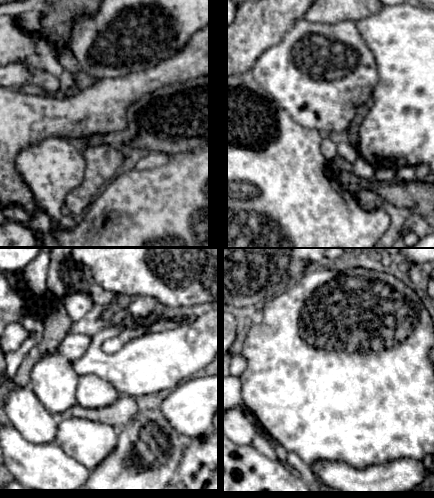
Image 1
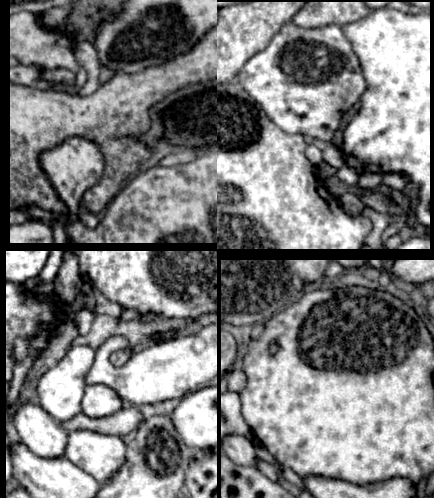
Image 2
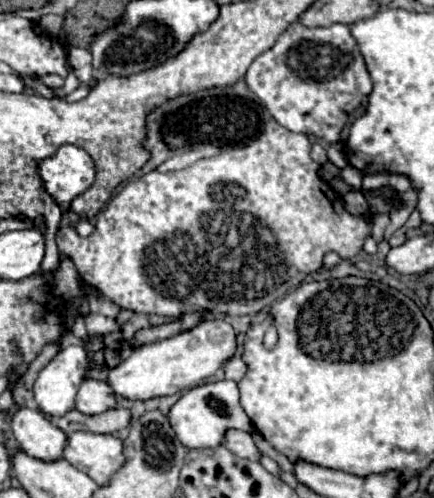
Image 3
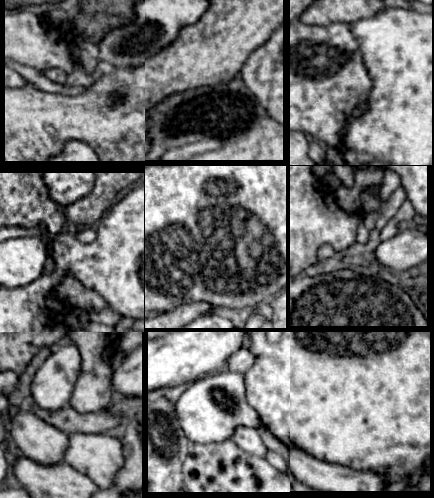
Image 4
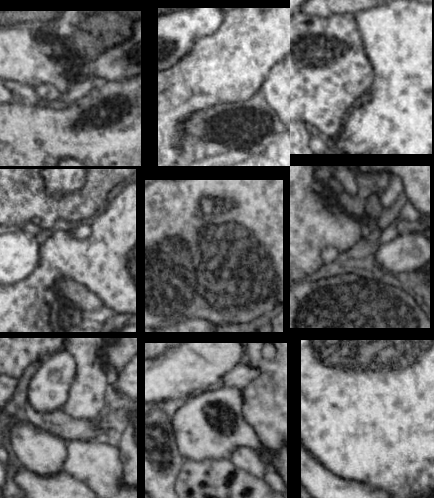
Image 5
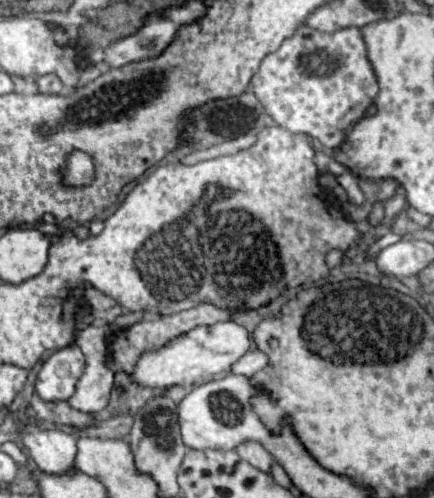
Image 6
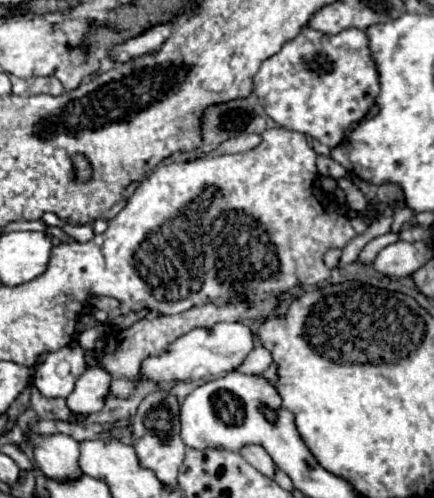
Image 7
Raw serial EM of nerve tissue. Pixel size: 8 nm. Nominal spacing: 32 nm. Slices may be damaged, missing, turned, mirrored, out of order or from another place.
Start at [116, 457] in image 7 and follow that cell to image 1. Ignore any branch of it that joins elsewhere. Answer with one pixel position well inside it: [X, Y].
[86, 442]

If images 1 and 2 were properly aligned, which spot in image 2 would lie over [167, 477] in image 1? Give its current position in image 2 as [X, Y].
[174, 488]

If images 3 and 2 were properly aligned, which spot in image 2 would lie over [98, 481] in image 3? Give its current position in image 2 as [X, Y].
[104, 482]

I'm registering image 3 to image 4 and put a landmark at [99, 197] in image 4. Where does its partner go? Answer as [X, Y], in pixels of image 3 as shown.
[100, 190]

